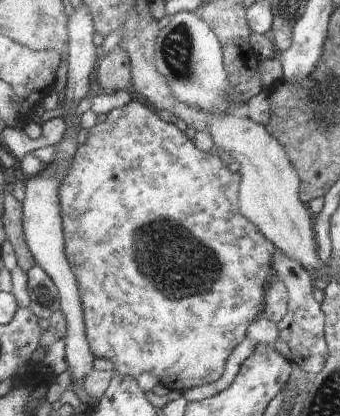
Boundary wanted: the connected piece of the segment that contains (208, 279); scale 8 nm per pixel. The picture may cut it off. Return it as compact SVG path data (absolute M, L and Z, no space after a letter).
M131 101L125 107L113 109L104 122L88 130L86 142L78 145L62 184L59 186L62 228L66 258L76 277L84 315L86 338L97 358L109 359L114 372L136 379L141 373L152 373L164 386L183 393L192 387L213 383L223 375L231 352L247 337L247 328L261 316L264 308L265 281L275 273L272 255L275 245L240 210L241 176L232 173L219 156L202 152L185 133L173 124L161 120L145 103Z

